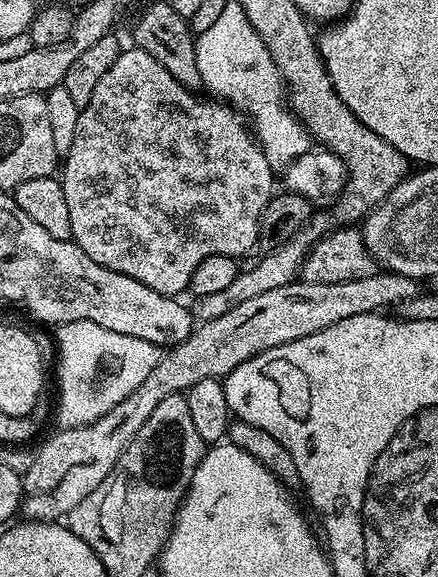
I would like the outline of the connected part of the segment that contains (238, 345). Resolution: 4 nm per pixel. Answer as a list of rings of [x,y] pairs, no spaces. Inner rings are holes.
[[[381,269],[379,272],[366,276],[362,280],[346,280],[342,284],[322,284],[321,282],[305,282],[297,280],[287,282],[285,286],[270,288],[270,292],[262,292],[253,296],[251,300],[242,300],[242,304],[231,306],[225,314],[209,322],[200,322],[193,329],[191,336],[185,342],[178,342],[161,357],[157,366],[142,380],[142,384],[130,395],[130,403],[121,404],[108,414],[101,416],[99,425],[104,426],[104,450],[100,450],[100,434],[92,426],[73,426],[61,429],[60,435],[49,437],[48,454],[40,458],[40,462],[31,465],[30,470],[22,475],[24,486],[32,486],[32,490],[60,490],[60,494],[72,494],[72,498],[84,499],[98,486],[106,471],[114,468],[120,455],[128,448],[128,442],[142,428],[142,424],[154,412],[161,398],[170,394],[187,392],[191,386],[198,384],[198,380],[207,378],[223,379],[231,370],[238,368],[246,360],[258,356],[275,346],[290,344],[294,340],[302,340],[302,336],[314,336],[314,332],[322,332],[322,328],[330,328],[330,324],[338,324],[338,320],[346,320],[350,316],[375,314],[383,311],[383,306],[399,304],[402,300],[417,298],[422,293],[422,286],[417,279],[407,278],[401,274],[394,274],[391,270]],[[52,458],[56,462],[64,462],[64,466],[52,466]]]

